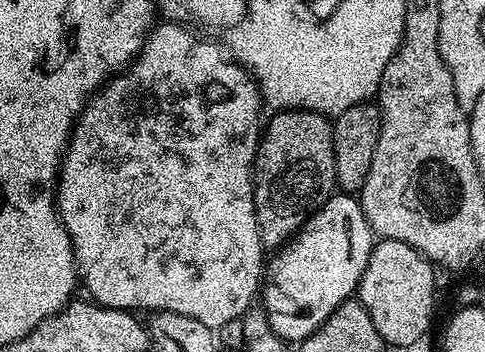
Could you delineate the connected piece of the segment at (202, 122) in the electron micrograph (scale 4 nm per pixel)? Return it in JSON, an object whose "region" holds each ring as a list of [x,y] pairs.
{"region":[[[173,23],[155,24],[128,68],[111,76],[89,98],[86,108],[74,123],[70,143],[62,155],[56,182],[56,204],[58,217],[70,236],[81,288],[83,285],[97,304],[127,311],[150,309],[154,313],[174,312],[199,320],[215,331],[221,330],[229,321],[239,320],[255,304],[264,281],[264,250],[254,206],[254,155],[258,152],[260,140],[258,112],[261,109],[264,109],[264,102],[258,86],[248,81],[247,76],[239,73],[234,66],[226,65],[218,57],[217,49],[210,39],[191,31],[187,26]]]}

